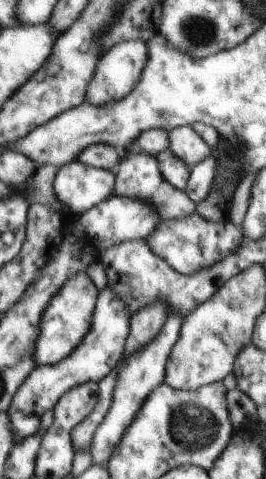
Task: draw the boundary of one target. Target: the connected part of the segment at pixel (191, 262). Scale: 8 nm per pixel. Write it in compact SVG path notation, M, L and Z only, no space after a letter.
M195 212L183 219L159 222L146 240L153 243L153 253L167 261L175 271L183 275L193 275L201 269L207 269L207 267L223 261L227 255L231 255L239 249L244 235L243 231L236 226L230 220L227 223L207 221Z

